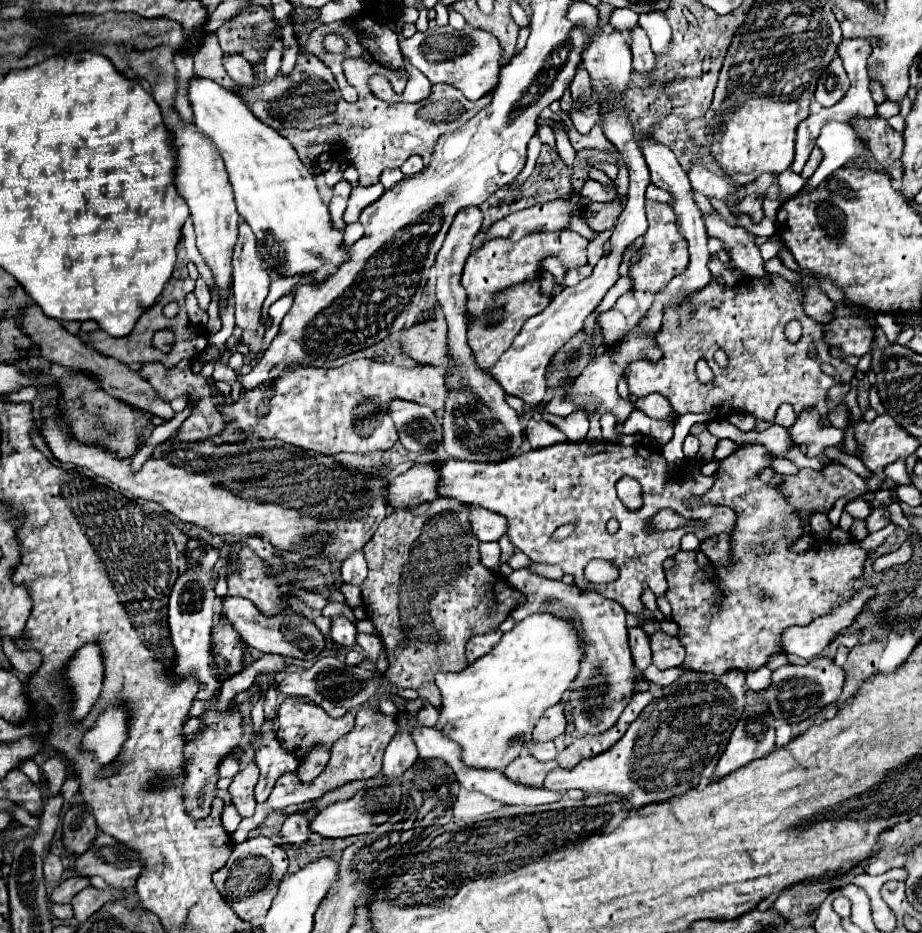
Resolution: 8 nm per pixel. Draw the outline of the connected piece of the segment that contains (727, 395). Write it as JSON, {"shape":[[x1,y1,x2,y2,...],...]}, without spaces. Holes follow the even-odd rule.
{"shape":[[772,276,772,280,740,280,744,284,734,284,734,286,720,286,716,280,712,280,712,284,704,286,700,292,694,292,692,296,686,296,680,304,670,304,664,310,664,320,660,326,660,332,656,332,656,342,660,346,660,350,664,352,662,360,658,362,650,362,650,360,634,360,630,364,630,376,628,376,628,384,632,386,632,392,636,396,648,396,652,392,662,394,670,406,674,408,674,412,686,414,686,412,706,412,706,414,716,414,716,410,720,408,720,414,726,416,734,410,748,410,750,414,754,414,758,420,766,420,766,422,774,422,776,410,780,408,780,404,790,404,794,408,796,414,800,414,802,410,808,408,818,408,820,416,826,418,826,392,828,388,834,386,834,378,824,374,820,370,822,362,832,364,836,370,840,370,842,378,850,378,852,370,848,366,840,366,840,360,832,360,830,356,830,346,824,342,824,326,818,324,816,320,808,318,802,312,800,306,800,296,796,296,796,290,792,288,792,284,782,278,782,276],[798,318,802,324,802,338,796,344,790,344,784,336,784,326,792,320],[810,344,818,344,818,358,810,358,808,356,808,348],[716,350,724,350,728,356,728,366,718,366,714,362,714,352],[698,360,706,360,710,362,710,368,714,372,712,382,708,384,700,384,696,378,696,362]]}

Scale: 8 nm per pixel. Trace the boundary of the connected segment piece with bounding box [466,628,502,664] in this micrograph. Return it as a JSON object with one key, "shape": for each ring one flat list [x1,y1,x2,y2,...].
{"shape":[[500,628,498,630,492,630,492,632,484,632,484,634,472,636,468,640,468,644,466,644,466,658,468,658,468,662,472,664,480,656,488,654,498,644,500,638,502,638,502,630]]}

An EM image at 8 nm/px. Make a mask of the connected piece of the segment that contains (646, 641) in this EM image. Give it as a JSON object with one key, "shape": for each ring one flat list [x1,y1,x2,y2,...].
{"shape":[[638,626,636,628,630,628,628,630,628,636,630,636,630,650,632,650,634,668,642,672,642,670,648,668,648,664,652,660,652,654,650,654,650,638]]}

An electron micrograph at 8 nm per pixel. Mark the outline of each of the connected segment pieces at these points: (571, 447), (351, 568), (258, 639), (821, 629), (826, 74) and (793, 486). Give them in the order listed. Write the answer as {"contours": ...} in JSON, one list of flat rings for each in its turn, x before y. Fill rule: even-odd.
{"contours":[[[568,442,568,444,556,444,550,448,542,448,542,450,530,450,526,454,508,458,504,462,498,464,478,464,478,462,464,462,464,460,454,460,454,458,438,458,436,466,440,470,438,474,438,496,448,496,448,498,456,498,462,504,468,506,482,506,486,510,498,512,508,520,508,536,512,540,512,544,516,548,520,548,532,562,546,562,546,564,556,564,560,566,566,574,574,574,576,576,576,586,582,590,596,590,602,596,608,596,610,600,618,602,626,612,640,616,644,612,644,606,640,602,640,596,644,592,644,588,648,586,658,598,666,594,666,578,664,578,664,560,674,556,680,550,680,538,688,532,696,534,700,540,712,536,712,534,720,534,720,532,732,532,732,524,736,520,732,508,726,506,716,506,716,504,696,504,690,506,684,500,686,498,700,498,704,496,704,492,708,492,708,488,712,488,714,484,714,476,702,476,698,468,694,468,692,472,670,472,666,470,666,460,662,458,660,450,656,448,648,448,642,444,636,446,620,446,620,444,612,444,612,442],[622,476,632,476,636,478,642,488,644,488,644,506,638,512,630,512,628,508,624,508,624,504,620,502,620,498,616,496,616,482],[660,508,672,508,674,512,682,514,688,520,700,520,704,526,684,526,678,530,666,530,666,532,658,532,658,530,650,530,650,522,654,518,654,514,660,512],[610,518,616,518,620,522,620,530,612,536,606,530,606,522],[576,522,576,528,572,530,572,534,568,538,562,540,554,540,552,534,564,526],[594,558,604,558,610,560,612,564,618,566,620,570,620,578,612,584,592,584,584,578,584,568,590,560]],[[354,552,352,556,348,556,342,564,342,578,346,584,356,584,360,586,368,574,368,564,362,552]],[[224,598,218,602,220,604,224,602,224,616,238,630,238,634,244,636,242,640,260,654,280,654,280,656,290,656,290,658,308,662,308,660,318,658,326,648,326,636,320,632,320,628,314,622,306,620,304,616,298,616,298,614,284,614,282,616,282,614,278,614,278,616,266,618,246,598]],[[866,588,860,594,854,594,844,604,836,606,830,614,816,618,806,628,788,628,782,636,784,652,796,654,800,658,814,658,822,654,822,650,830,644,832,638,842,634,846,628,850,628,856,618,864,612,866,604,878,594,876,588]],[[836,56,820,74,816,86,816,102,822,106,834,106,848,92,848,74,842,66,842,60]],[[830,464,822,472,816,472,816,470,810,470,810,468,802,468,798,476,786,476,786,484,780,490,788,496,788,502,792,506,796,506,798,516,806,522,810,518,810,512,824,512,826,514,832,508,832,504,838,498,846,496,848,492,852,492,852,490,866,492,866,482,864,482,864,478,860,478,858,474,848,470,846,466]]]}

